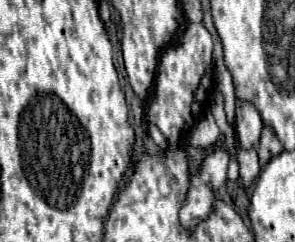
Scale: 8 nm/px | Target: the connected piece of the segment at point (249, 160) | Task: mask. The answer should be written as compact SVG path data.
M236 143L236 147L238 147L238 163L240 163L240 181L244 187L252 187L258 173L260 173L258 153L256 153L256 149L242 151L238 143Z

